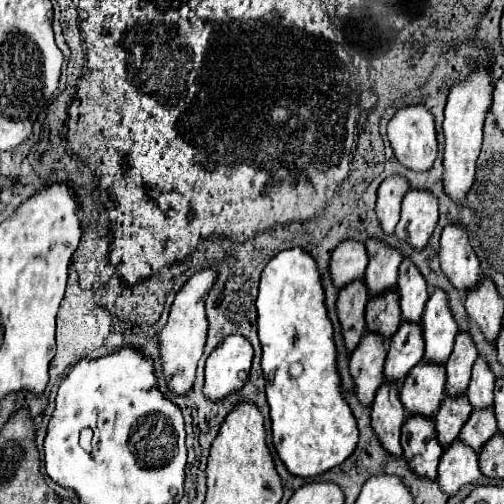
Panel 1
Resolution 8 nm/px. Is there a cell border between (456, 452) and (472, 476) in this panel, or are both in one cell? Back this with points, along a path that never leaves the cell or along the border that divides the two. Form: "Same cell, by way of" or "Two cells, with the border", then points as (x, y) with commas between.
Same cell, by way of (463, 464)

